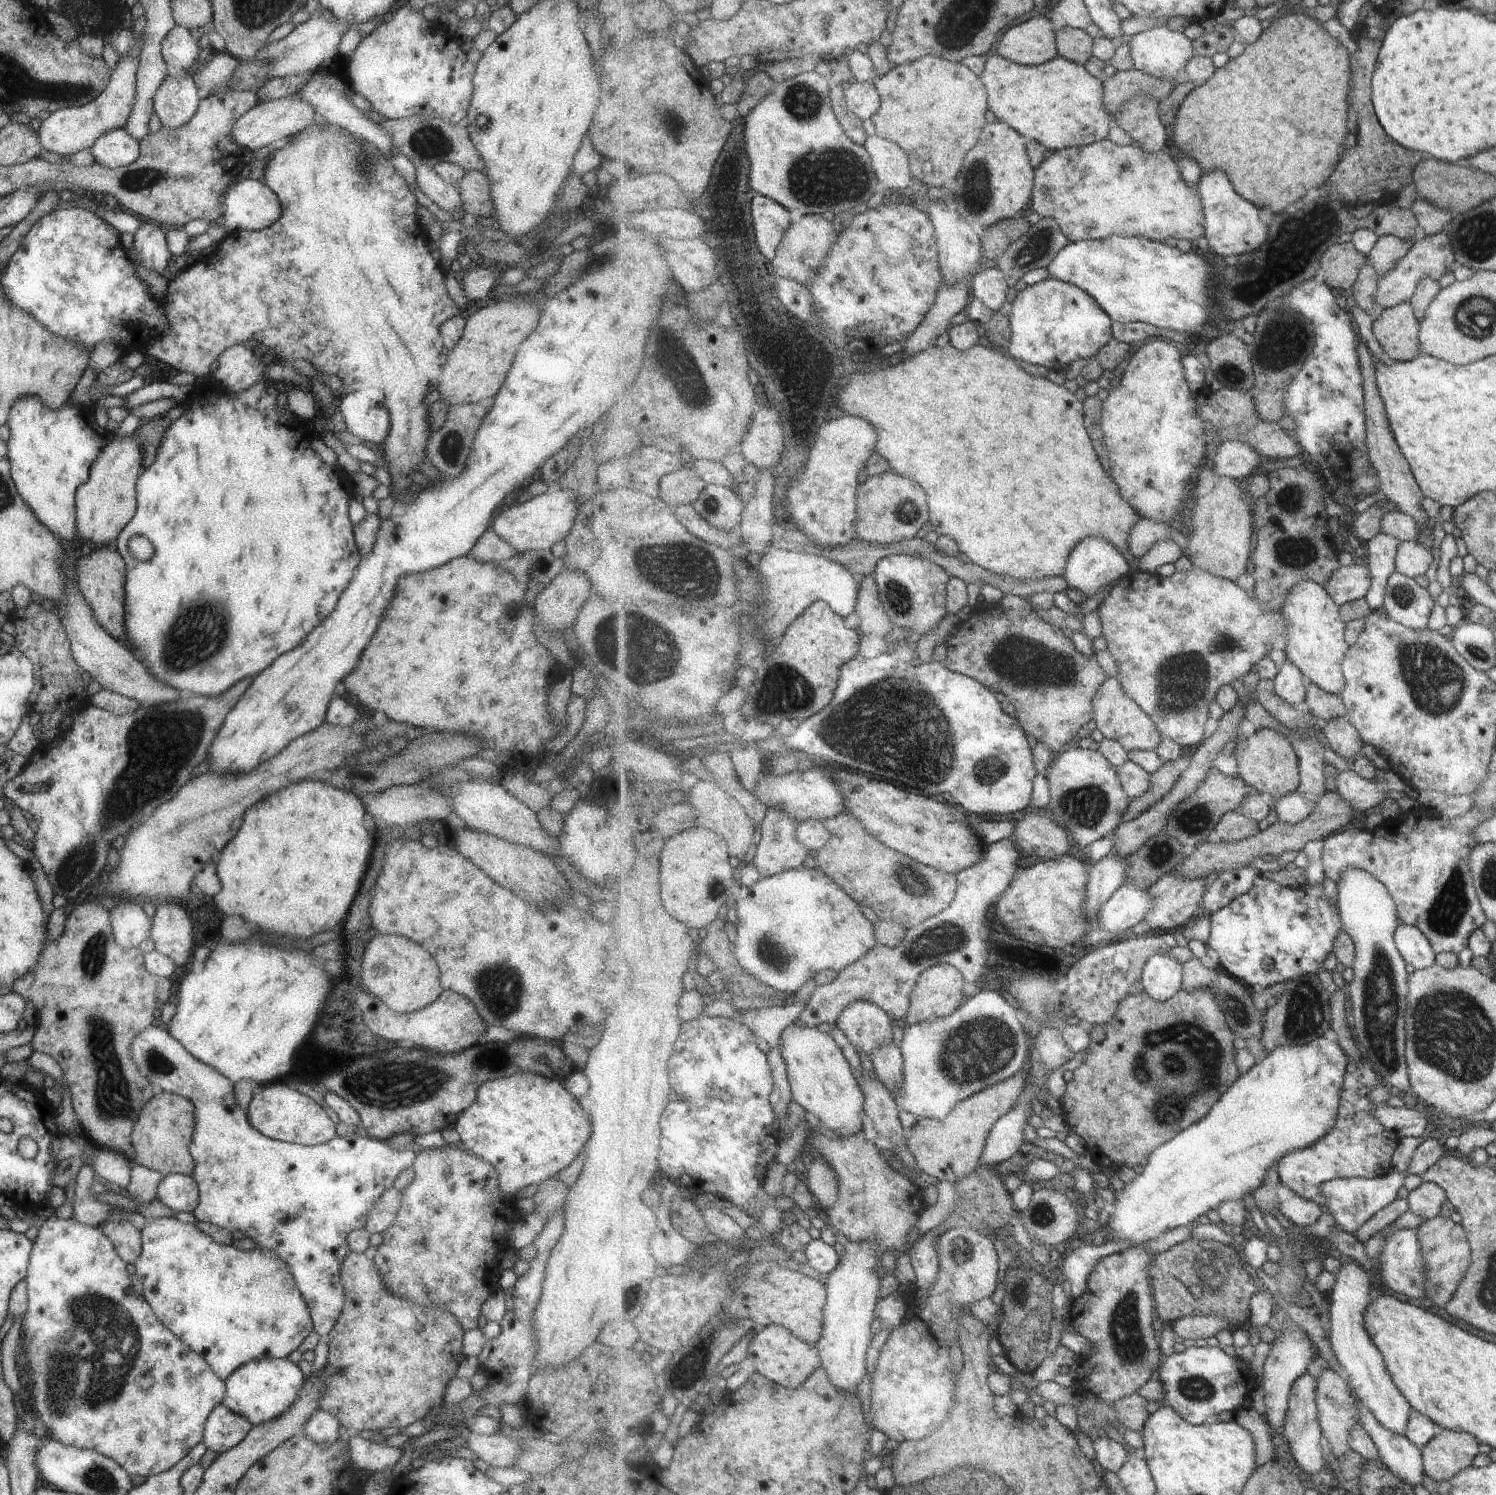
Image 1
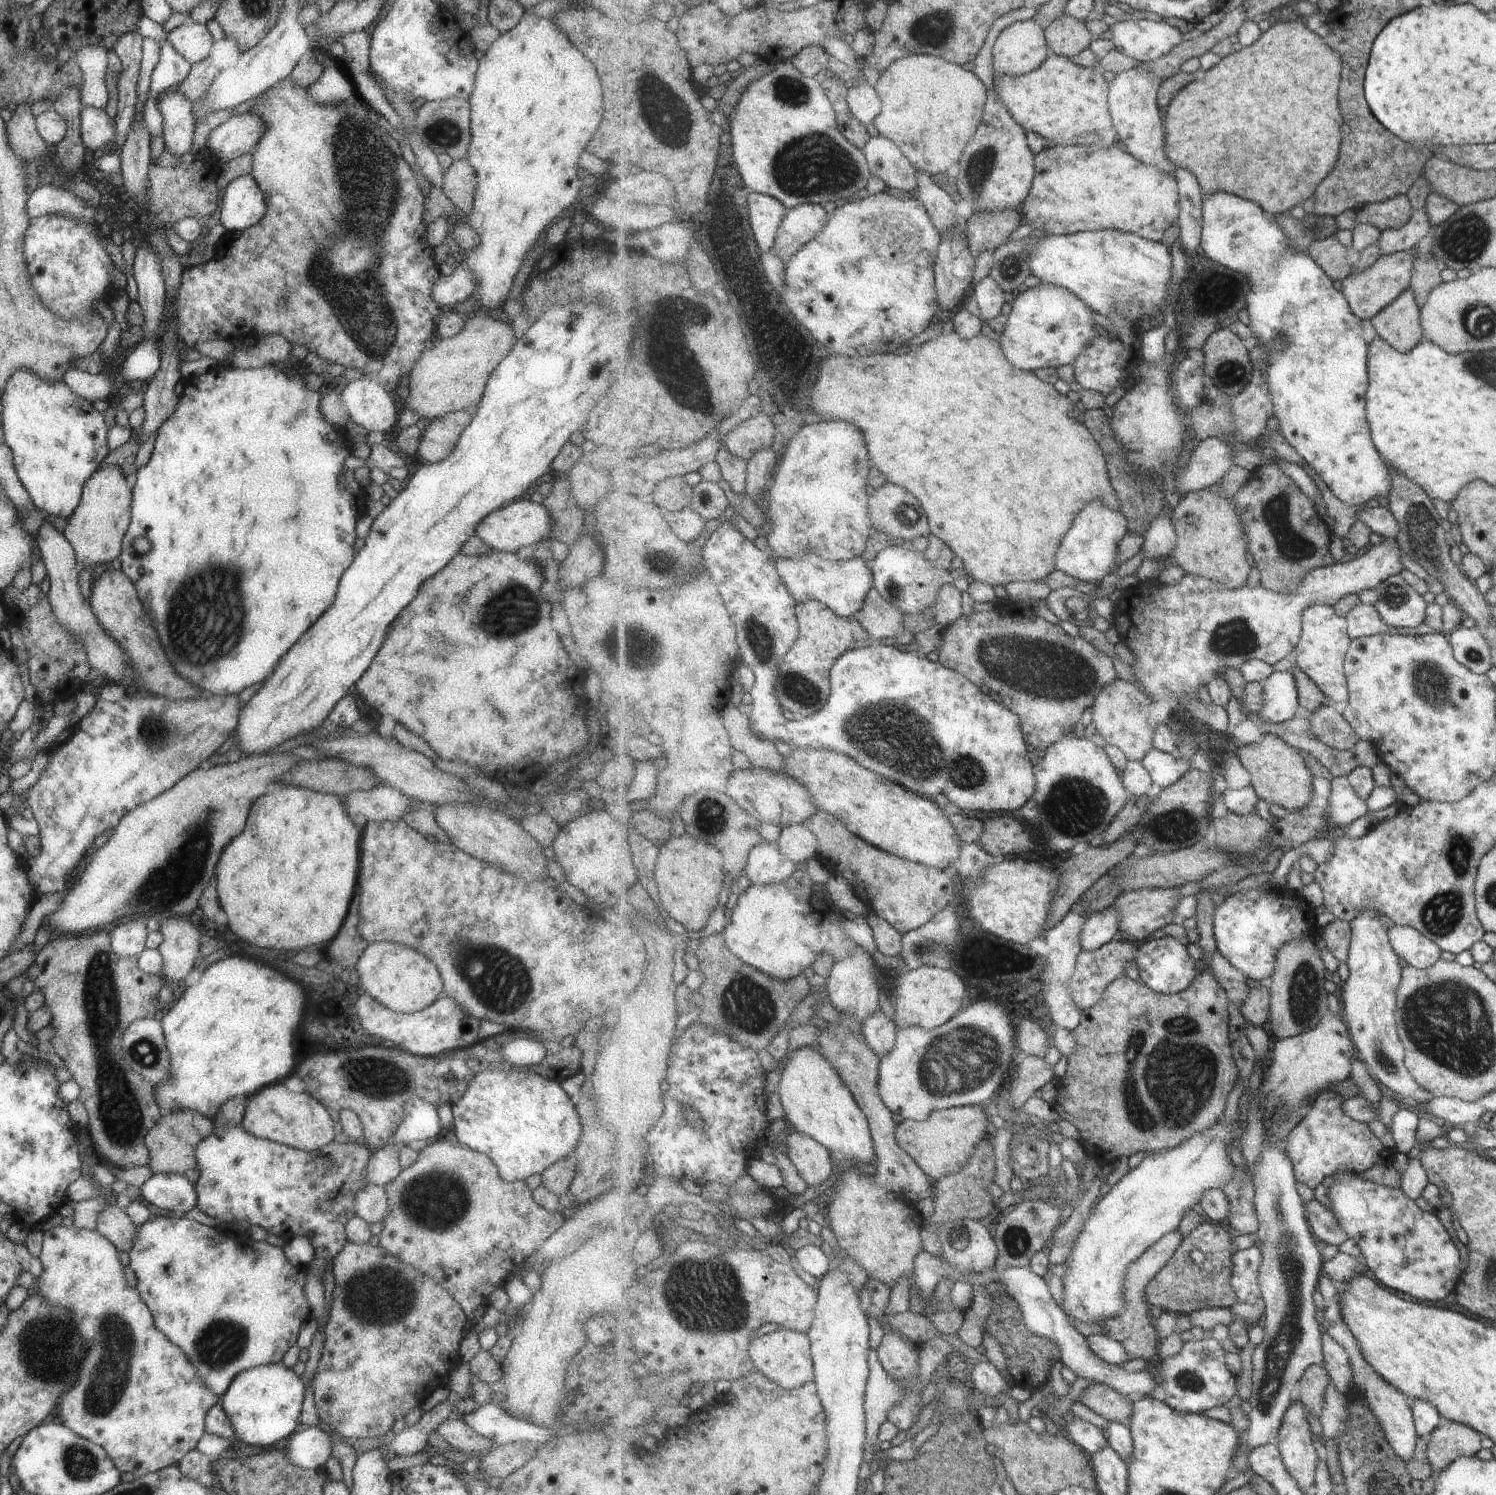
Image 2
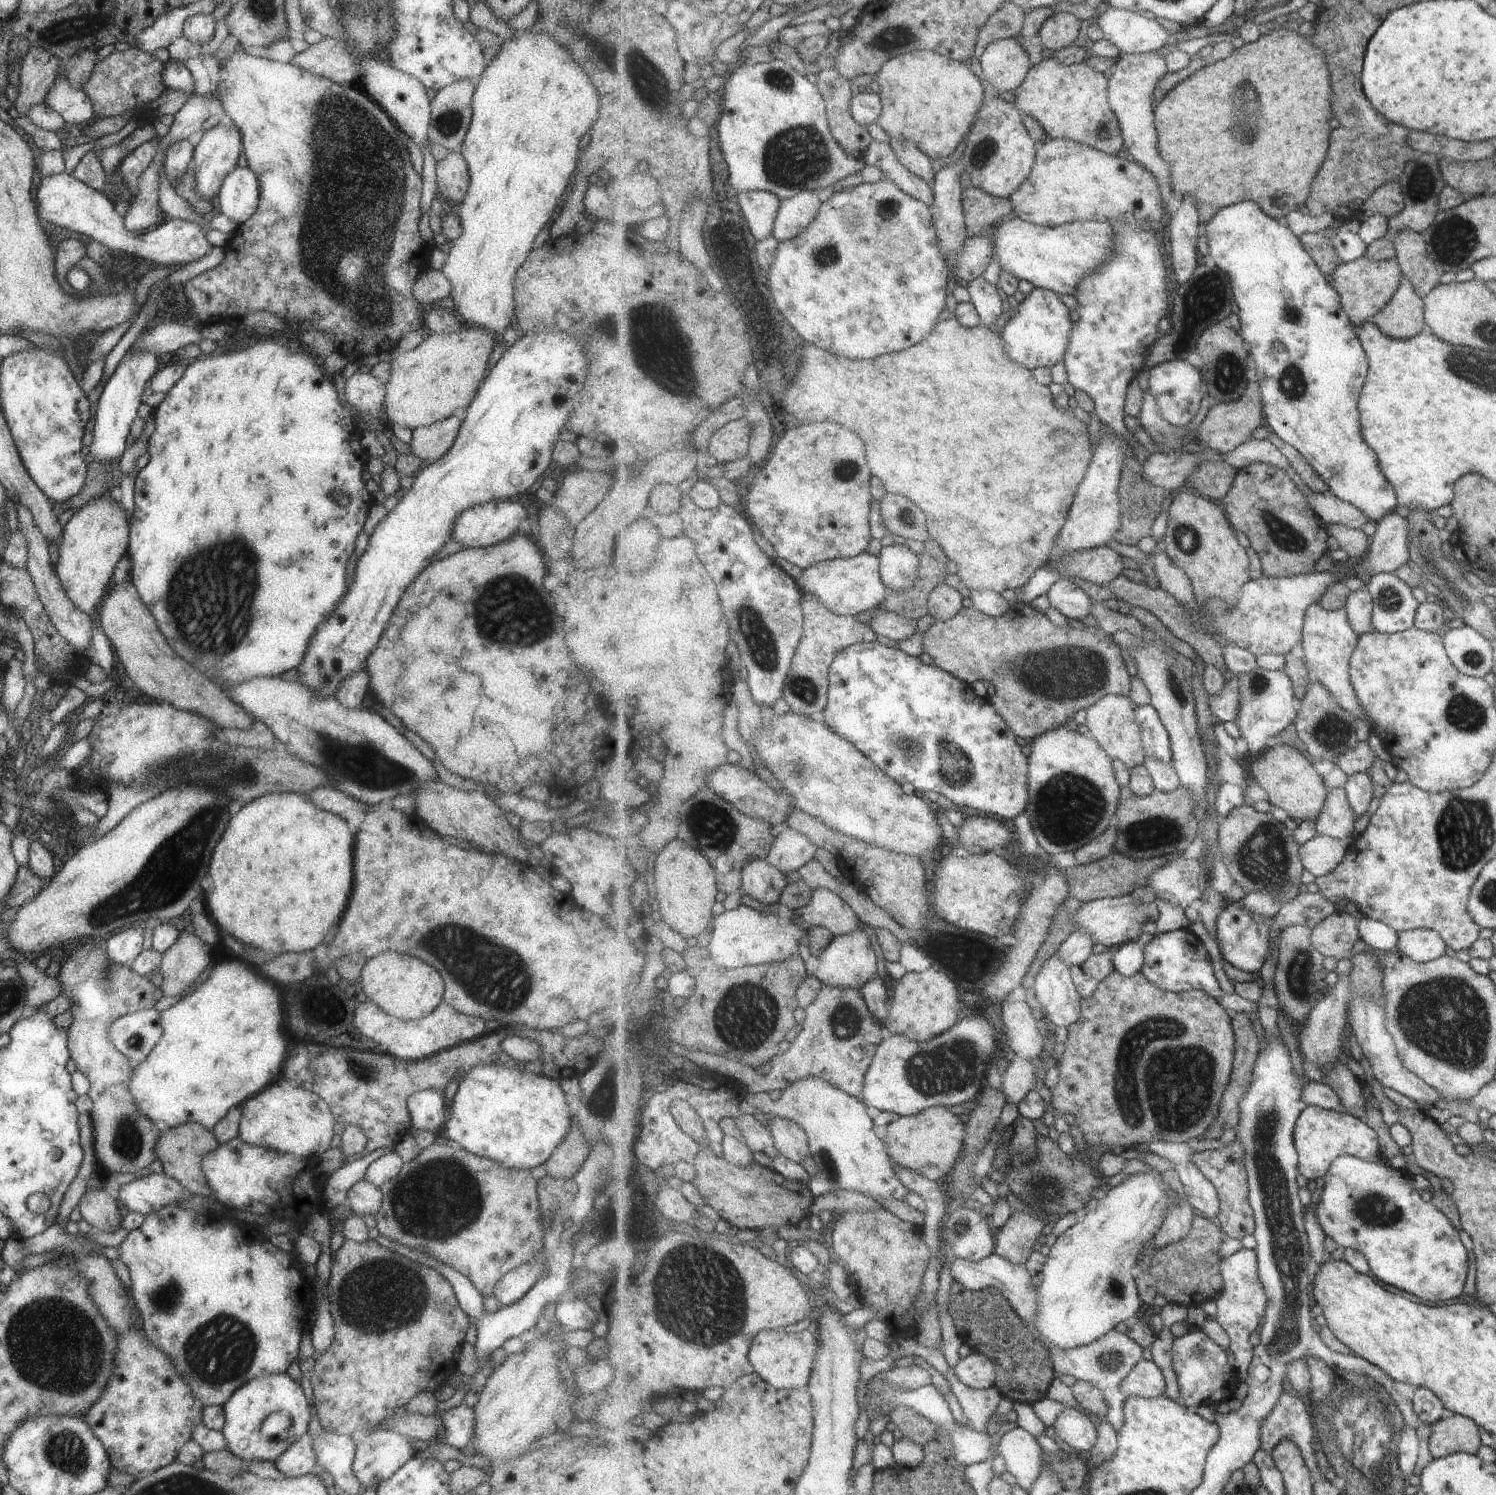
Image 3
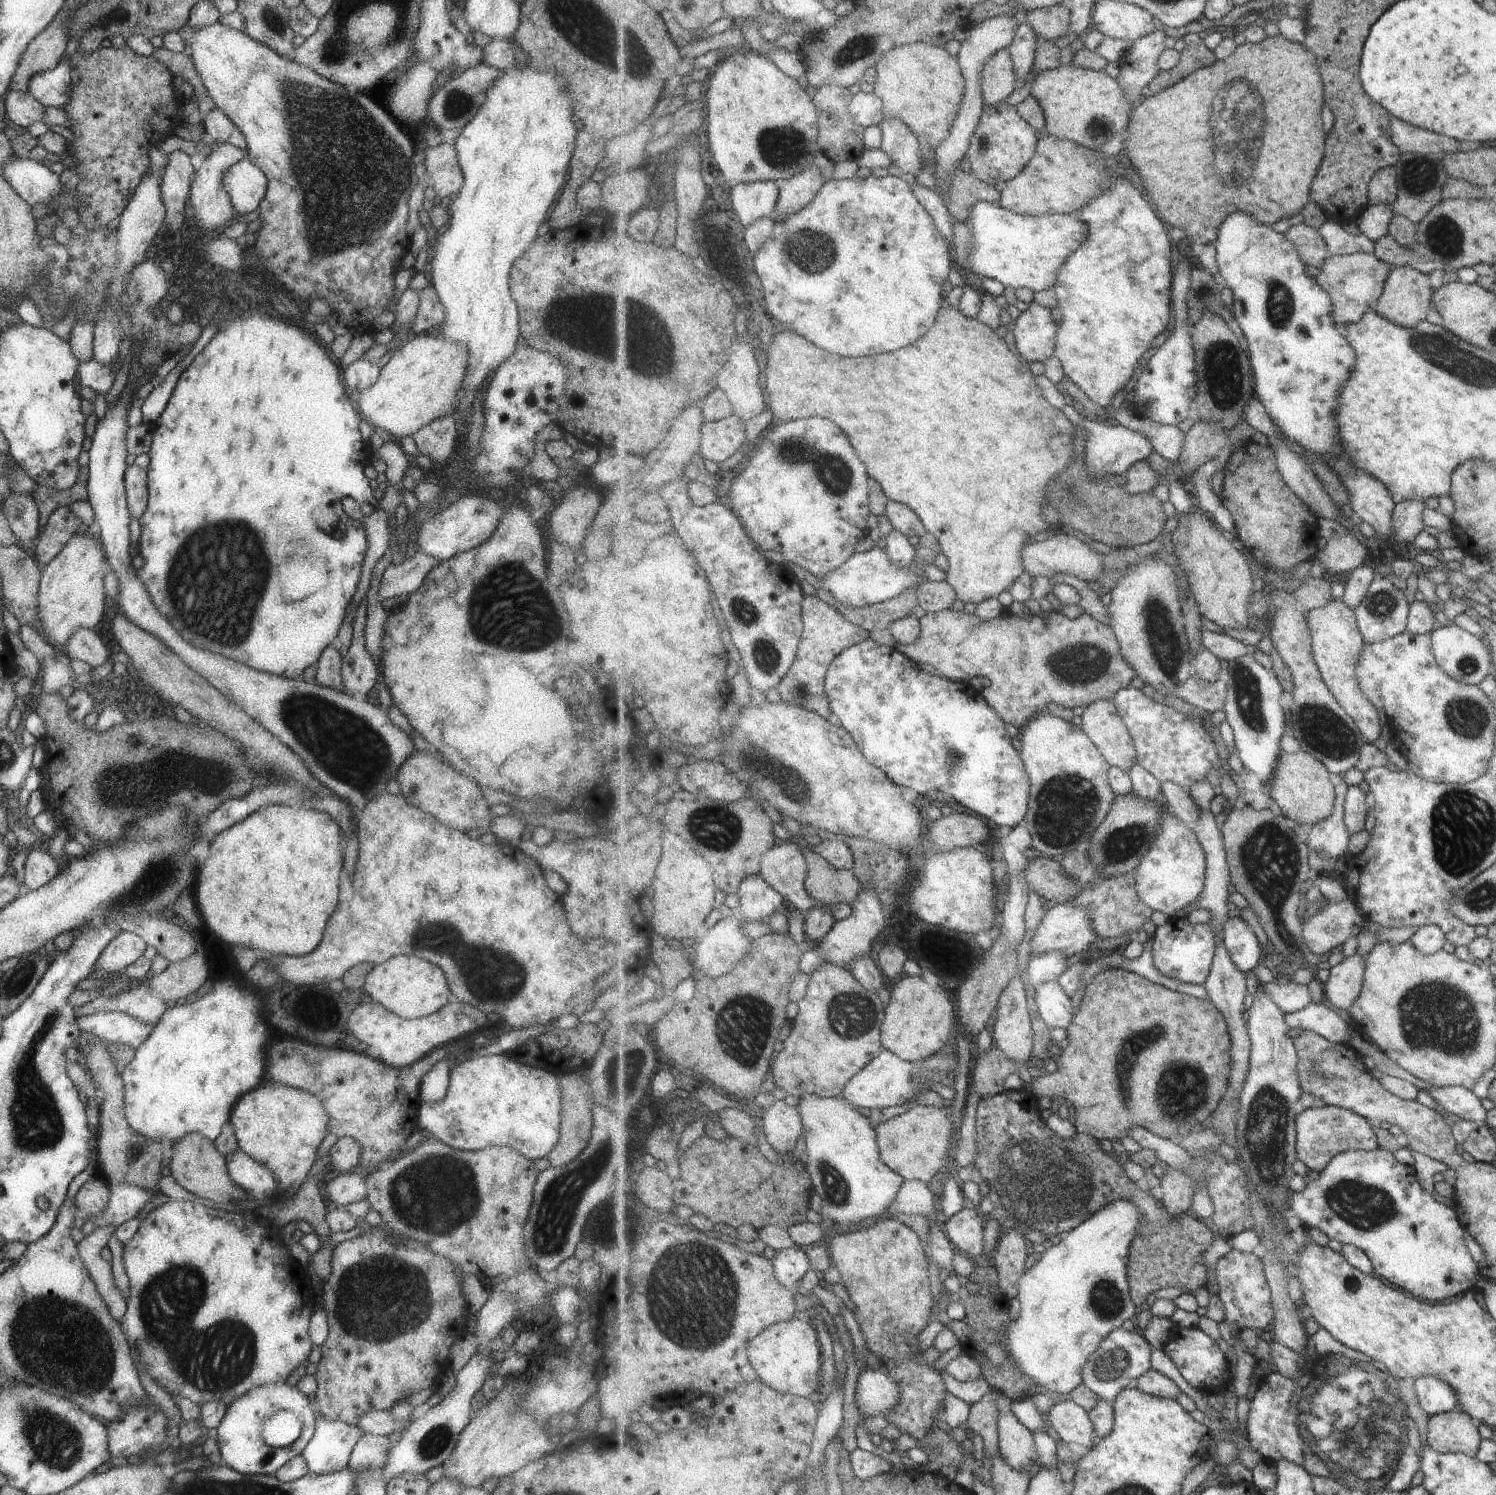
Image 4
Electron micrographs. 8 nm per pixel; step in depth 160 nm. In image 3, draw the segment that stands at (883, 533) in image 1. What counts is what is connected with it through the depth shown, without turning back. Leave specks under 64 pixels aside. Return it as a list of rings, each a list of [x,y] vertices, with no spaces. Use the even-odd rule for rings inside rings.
[[[888,492],[880,502],[880,516],[890,533],[923,543],[931,538],[926,514],[909,497]]]

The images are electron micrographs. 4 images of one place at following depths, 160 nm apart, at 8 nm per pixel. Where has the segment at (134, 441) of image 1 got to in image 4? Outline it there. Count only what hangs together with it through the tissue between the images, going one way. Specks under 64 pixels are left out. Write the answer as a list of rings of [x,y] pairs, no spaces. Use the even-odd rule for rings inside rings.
[[[87,533],[72,534],[63,548],[40,568],[36,599],[38,617],[44,626],[42,633],[48,638],[47,644],[63,646],[73,629],[93,629],[101,620],[106,597],[104,576],[108,570],[99,538]]]

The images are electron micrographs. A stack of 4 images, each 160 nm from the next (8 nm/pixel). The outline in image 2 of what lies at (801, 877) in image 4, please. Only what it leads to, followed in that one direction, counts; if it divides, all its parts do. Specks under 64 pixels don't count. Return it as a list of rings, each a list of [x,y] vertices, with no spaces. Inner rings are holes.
[[[803,823],[782,828],[777,840],[782,851],[789,855],[797,864],[806,863],[818,857],[820,842],[817,835]]]

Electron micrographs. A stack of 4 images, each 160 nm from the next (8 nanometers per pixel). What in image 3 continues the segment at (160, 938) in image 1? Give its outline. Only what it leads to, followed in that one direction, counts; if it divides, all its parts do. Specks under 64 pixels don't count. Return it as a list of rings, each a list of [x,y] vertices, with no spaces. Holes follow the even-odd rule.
[[[179,932],[178,939],[162,954],[157,972],[160,973],[162,982],[158,989],[162,996],[177,996],[192,984],[197,976],[204,970],[210,961],[207,948],[199,943],[198,937],[193,933]]]

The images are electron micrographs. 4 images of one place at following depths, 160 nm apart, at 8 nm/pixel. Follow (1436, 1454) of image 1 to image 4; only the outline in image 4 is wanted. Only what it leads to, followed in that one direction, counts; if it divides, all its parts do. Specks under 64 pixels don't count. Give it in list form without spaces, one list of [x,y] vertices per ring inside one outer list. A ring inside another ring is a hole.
[[[1459,1410],[1428,1417],[1426,1443],[1439,1453],[1463,1453],[1475,1457],[1480,1441],[1476,1425],[1470,1415]]]

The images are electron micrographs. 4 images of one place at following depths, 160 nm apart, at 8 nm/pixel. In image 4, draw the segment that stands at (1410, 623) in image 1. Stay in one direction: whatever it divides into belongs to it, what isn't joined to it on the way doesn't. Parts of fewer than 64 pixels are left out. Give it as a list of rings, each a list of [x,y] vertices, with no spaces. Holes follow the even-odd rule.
[[[1377,576],[1375,578],[1369,587],[1365,600],[1355,612],[1358,618],[1358,627],[1362,631],[1365,642],[1369,644],[1393,638],[1407,631],[1407,596],[1385,577]]]

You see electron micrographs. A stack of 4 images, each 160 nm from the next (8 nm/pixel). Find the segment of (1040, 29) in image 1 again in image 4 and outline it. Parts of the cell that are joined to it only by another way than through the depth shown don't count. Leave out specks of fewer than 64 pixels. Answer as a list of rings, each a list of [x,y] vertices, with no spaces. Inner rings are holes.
[[[1003,49],[996,52],[987,61],[983,71],[982,91],[985,104],[1002,103],[1015,92],[1015,88],[1019,85],[1010,50]]]

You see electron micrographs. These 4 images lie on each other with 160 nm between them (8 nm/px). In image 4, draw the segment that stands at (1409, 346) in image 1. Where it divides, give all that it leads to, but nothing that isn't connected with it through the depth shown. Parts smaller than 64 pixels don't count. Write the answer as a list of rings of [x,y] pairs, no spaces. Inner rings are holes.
[[[1392,266],[1376,311],[1399,326],[1417,325],[1424,320],[1429,308],[1432,288],[1427,284],[1427,277],[1408,266]]]

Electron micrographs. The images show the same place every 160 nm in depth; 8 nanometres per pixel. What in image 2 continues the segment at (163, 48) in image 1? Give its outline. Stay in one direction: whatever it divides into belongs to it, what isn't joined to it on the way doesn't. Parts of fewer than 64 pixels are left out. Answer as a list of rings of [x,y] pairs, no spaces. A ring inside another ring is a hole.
[[[173,22],[166,32],[166,41],[182,59],[190,65],[207,57],[211,48],[211,35],[205,25],[184,22]]]

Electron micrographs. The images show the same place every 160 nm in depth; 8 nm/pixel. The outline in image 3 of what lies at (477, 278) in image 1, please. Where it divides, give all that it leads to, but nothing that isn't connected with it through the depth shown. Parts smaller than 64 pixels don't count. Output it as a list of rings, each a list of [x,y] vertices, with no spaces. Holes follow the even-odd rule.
[[[427,268],[414,279],[411,290],[418,304],[435,305],[438,300],[449,296],[451,285],[448,278],[439,269]]]

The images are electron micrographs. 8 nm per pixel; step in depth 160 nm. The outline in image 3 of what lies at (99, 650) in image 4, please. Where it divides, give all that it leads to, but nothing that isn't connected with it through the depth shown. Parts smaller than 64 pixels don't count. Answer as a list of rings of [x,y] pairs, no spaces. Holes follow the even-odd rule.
[[[9,496],[7,497],[14,504],[15,512],[17,513],[18,528],[27,541],[27,560],[24,568],[31,575],[37,596],[44,606],[44,609],[47,611],[50,623],[59,633],[59,636],[64,638],[74,649],[77,649],[78,652],[84,651],[89,646],[91,616],[85,614],[81,609],[78,609],[70,601],[70,598],[67,598],[57,575],[54,573],[53,568],[51,568],[48,542],[32,521],[30,510],[27,510],[27,507],[22,505],[19,501],[15,501],[13,498],[9,498]]]

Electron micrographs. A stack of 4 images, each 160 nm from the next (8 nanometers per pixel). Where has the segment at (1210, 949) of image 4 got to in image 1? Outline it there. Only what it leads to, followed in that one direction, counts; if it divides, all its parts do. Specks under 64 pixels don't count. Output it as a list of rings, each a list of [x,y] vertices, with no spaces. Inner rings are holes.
[[[1167,955],[1152,956],[1142,972],[1142,986],[1151,998],[1161,1001],[1171,1000],[1183,989],[1184,965]]]

